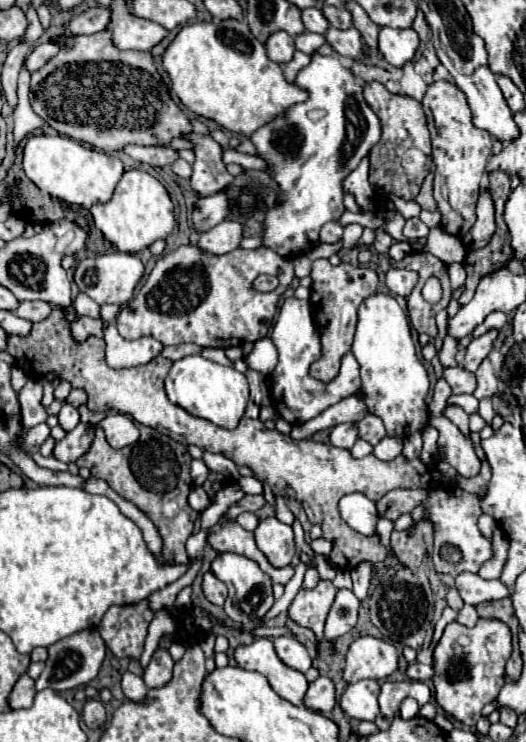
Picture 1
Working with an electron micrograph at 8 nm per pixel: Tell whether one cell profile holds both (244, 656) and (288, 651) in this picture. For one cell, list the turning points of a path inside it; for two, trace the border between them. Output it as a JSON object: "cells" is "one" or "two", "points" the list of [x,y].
{"cells":"two","points":[[273,639],[272,642],[279,659],[285,665],[297,669],[297,671],[302,671],[305,674]]}

